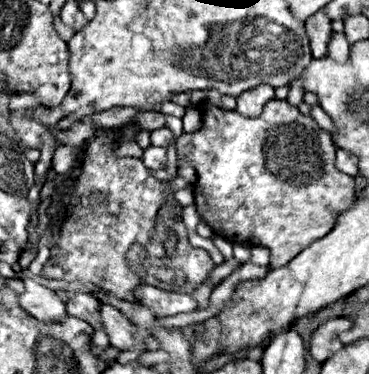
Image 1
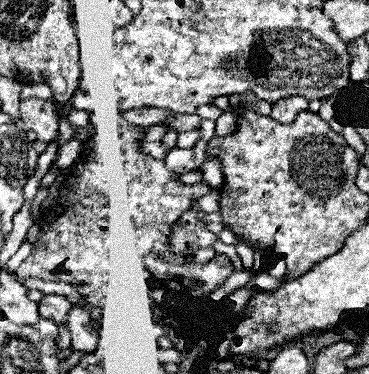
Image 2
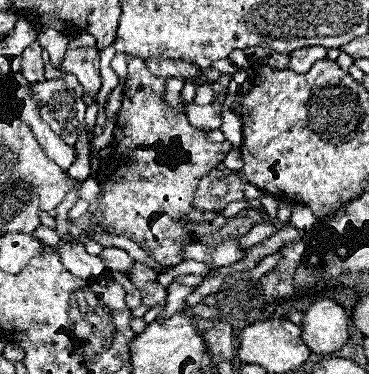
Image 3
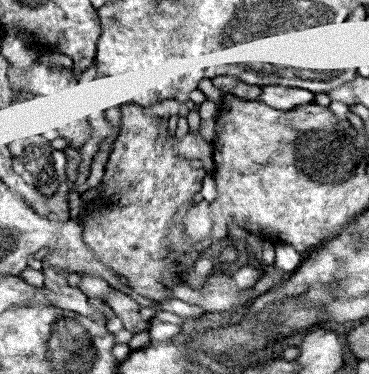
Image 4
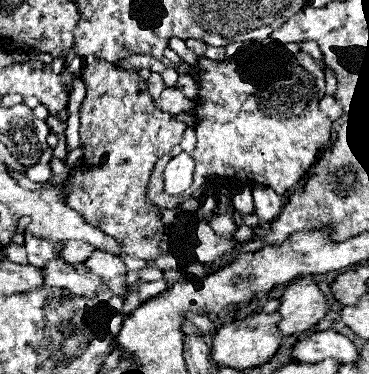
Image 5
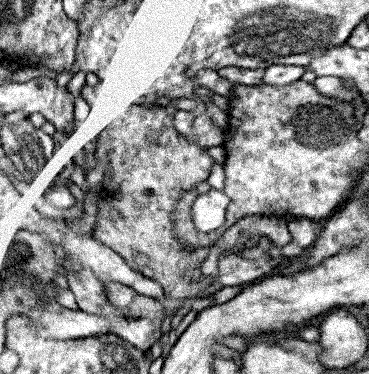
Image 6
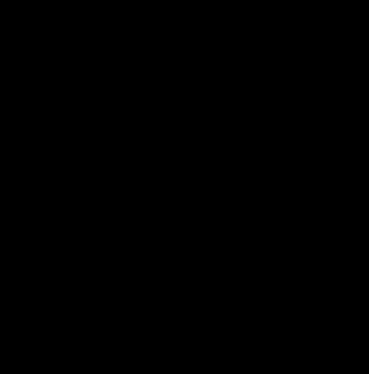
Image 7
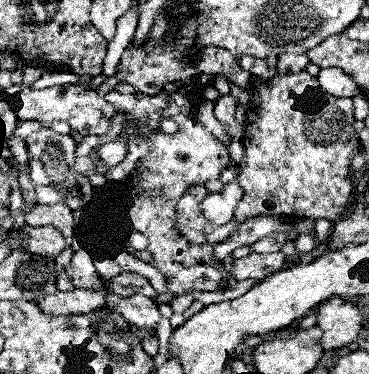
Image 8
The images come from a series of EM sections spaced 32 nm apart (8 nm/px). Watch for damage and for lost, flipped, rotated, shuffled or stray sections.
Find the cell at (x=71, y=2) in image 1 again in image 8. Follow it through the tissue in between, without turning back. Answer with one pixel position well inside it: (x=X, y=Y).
(x=117, y=1)

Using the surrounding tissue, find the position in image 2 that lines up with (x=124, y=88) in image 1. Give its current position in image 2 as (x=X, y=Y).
(x=159, y=89)

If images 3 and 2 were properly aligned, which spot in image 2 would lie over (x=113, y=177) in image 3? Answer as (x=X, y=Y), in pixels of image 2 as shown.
(x=59, y=223)

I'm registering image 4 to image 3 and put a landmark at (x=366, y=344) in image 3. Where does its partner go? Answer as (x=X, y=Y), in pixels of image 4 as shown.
(x=359, y=367)

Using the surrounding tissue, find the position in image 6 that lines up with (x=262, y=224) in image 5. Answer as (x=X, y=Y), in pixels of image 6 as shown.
(x=297, y=251)

